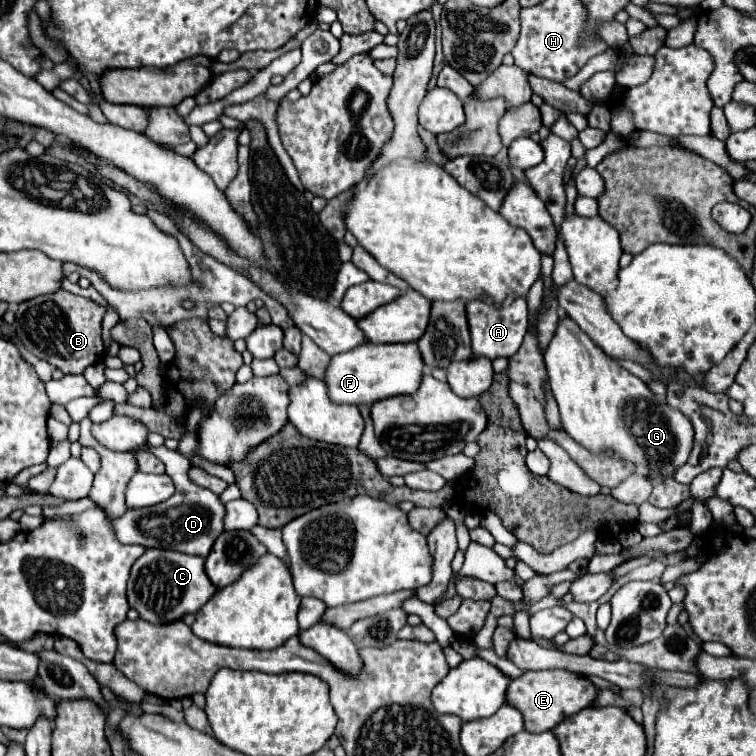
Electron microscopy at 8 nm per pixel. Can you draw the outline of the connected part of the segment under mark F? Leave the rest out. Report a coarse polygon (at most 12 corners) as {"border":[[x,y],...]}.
{"border":[[416,342],[360,344],[326,370],[336,404],[414,394]]}

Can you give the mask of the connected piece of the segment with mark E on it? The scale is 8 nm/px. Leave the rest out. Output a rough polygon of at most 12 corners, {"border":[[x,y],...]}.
{"border":[[530,670],[506,698],[526,730],[552,730],[598,688],[566,670]]}

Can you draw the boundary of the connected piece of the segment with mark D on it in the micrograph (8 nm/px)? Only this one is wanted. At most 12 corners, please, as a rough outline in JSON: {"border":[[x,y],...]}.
{"border":[[150,448],[176,492],[110,520],[122,544],[206,558],[224,502],[188,478],[190,460]]}

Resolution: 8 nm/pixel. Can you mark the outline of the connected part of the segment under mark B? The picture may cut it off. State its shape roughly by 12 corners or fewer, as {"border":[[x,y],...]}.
{"border":[[58,290],[16,310],[16,336],[64,374],[106,354],[106,308]]}

